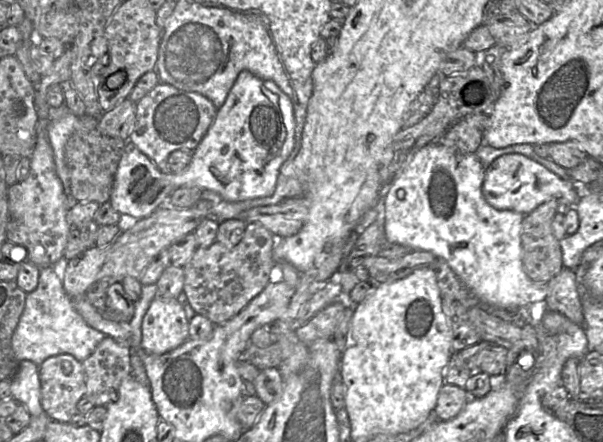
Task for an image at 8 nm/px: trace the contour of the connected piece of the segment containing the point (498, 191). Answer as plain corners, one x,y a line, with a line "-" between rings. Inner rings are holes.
522,154
498,157
485,169
482,193
487,203
498,210
512,210
527,215
550,199
565,198
573,207
582,195
571,180
564,180
532,159

